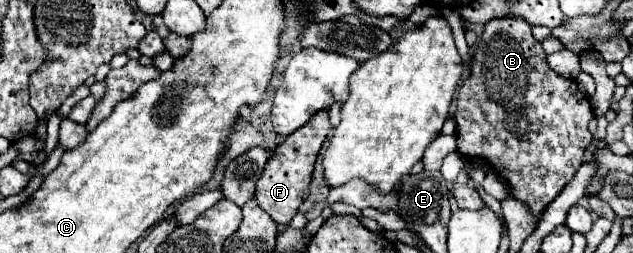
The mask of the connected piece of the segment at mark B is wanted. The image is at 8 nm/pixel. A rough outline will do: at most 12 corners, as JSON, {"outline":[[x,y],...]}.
{"outline":[[492,18],[458,152],[540,214],[592,142],[590,100],[522,18]]}

